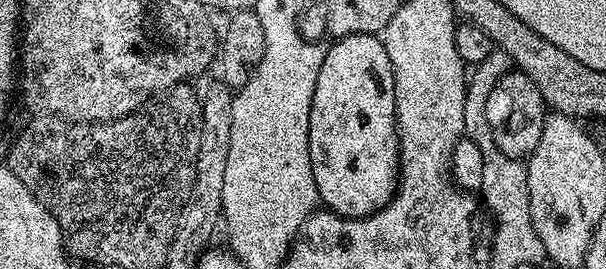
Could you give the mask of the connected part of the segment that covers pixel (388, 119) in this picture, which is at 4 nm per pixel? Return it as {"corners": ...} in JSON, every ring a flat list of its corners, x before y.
{"corners":[[378,35,374,36,341,36,334,41,335,45,327,48,321,62,321,74,317,74,317,86,313,90,313,102,309,110,309,158,312,159,313,179,317,186,322,207,336,212,339,216,368,216,386,206,395,195,397,173,399,170,399,136,395,133,395,87,393,70,385,54,385,46]]}

